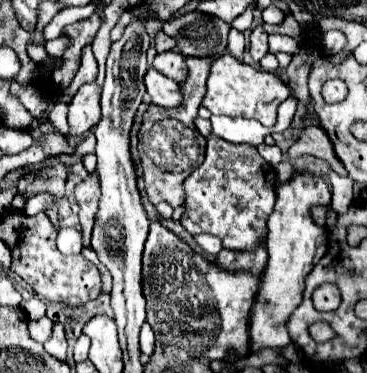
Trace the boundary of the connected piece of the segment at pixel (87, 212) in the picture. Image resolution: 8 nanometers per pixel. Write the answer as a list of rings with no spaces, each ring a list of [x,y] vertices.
[[[88,174],[76,188],[74,188],[74,198],[80,206],[80,224],[82,224],[82,236],[84,236],[84,246],[90,246],[90,236],[94,228],[94,216],[96,216],[96,204],[100,198],[100,186],[98,186],[98,174]]]

